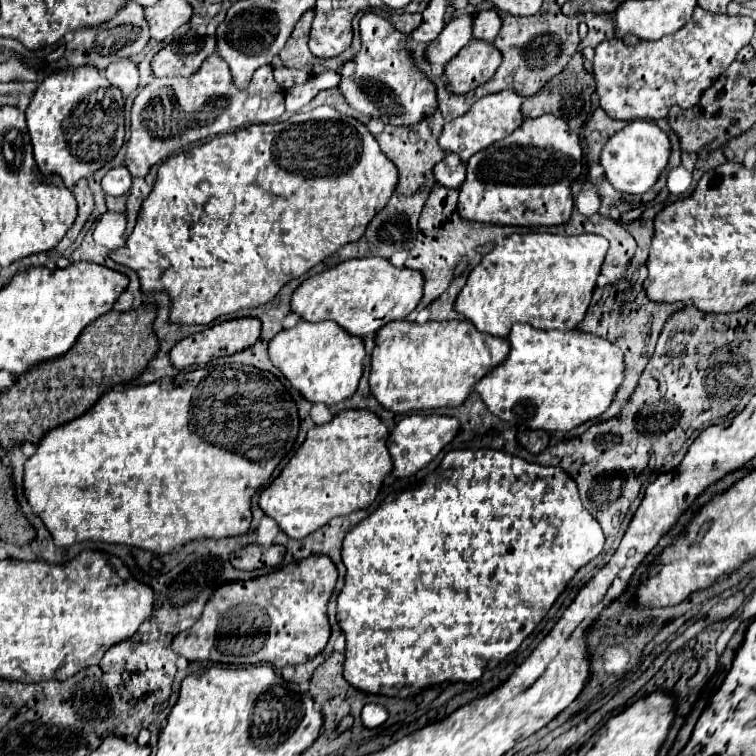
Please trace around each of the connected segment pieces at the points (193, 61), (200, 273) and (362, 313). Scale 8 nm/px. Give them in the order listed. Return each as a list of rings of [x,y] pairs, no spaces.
[[[189,30],[161,48],[151,62],[151,68],[155,76],[191,76],[197,72],[203,60],[215,52],[215,48],[215,36]]]
[[[319,106],[311,112],[299,112],[293,114],[285,122],[271,122],[271,124],[249,124],[243,126],[231,134],[223,134],[213,138],[211,142],[199,144],[191,148],[189,152],[181,152],[173,158],[169,158],[165,164],[161,164],[155,188],[145,198],[135,230],[127,238],[123,248],[117,248],[111,252],[111,258],[115,262],[121,262],[129,268],[133,268],[141,280],[141,288],[145,294],[155,290],[167,290],[173,298],[173,310],[171,310],[171,322],[175,324],[201,324],[209,326],[221,316],[235,314],[237,310],[257,308],[259,304],[267,304],[273,300],[273,296],[293,278],[303,276],[313,266],[335,254],[341,246],[359,240],[359,236],[365,234],[367,224],[373,220],[373,216],[387,204],[387,200],[393,196],[395,188],[399,184],[399,170],[395,164],[381,152],[377,140],[367,130],[363,122],[357,118],[345,116],[331,106]]]
[[[367,256],[361,260],[345,260],[317,276],[307,278],[291,296],[291,308],[297,312],[303,320],[307,322],[323,322],[323,320],[333,320],[339,326],[347,328],[349,334],[353,336],[367,336],[371,332],[379,332],[385,324],[393,320],[407,318],[415,306],[423,298],[423,272],[411,270],[411,268],[397,268],[393,266],[387,258],[379,256]]]

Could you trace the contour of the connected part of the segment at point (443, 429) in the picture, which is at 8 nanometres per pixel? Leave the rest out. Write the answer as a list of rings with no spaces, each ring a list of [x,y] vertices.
[[[411,414],[405,416],[387,440],[389,454],[393,458],[393,476],[407,478],[425,468],[457,434],[461,432],[461,422],[451,416],[439,414]]]

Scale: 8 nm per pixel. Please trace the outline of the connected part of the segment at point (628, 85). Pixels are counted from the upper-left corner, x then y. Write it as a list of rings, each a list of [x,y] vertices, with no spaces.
[[[695,8],[691,22],[687,22],[679,32],[671,36],[663,36],[655,42],[651,40],[641,40],[635,46],[623,44],[623,40],[609,38],[603,40],[595,48],[595,84],[597,84],[597,94],[599,94],[599,104],[601,108],[615,120],[659,120],[665,118],[671,106],[681,106],[681,108],[693,108],[699,104],[703,92],[715,84],[715,80],[731,66],[731,62],[737,60],[739,50],[749,44],[751,36],[755,32],[755,20],[749,16],[729,16],[729,14],[713,14],[703,8]]]

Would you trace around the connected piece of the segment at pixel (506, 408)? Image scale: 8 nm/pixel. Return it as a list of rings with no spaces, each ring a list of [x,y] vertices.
[[[519,322],[515,324],[515,328],[511,328],[507,340],[511,344],[507,360],[493,372],[489,372],[475,390],[481,394],[483,402],[495,416],[507,420],[513,426],[527,426],[531,430],[547,432],[569,432],[589,420],[597,420],[611,406],[625,378],[623,352],[605,338],[599,338],[595,334],[587,334],[581,330],[543,332]]]

